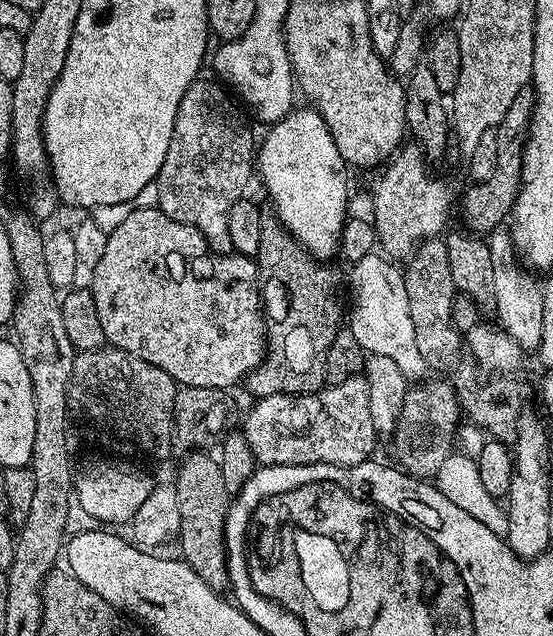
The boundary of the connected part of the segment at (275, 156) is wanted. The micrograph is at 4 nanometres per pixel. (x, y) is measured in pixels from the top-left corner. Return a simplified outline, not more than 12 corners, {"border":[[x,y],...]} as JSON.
{"border":[[292,108],[257,145],[270,208],[339,253],[347,173],[325,119]]}

